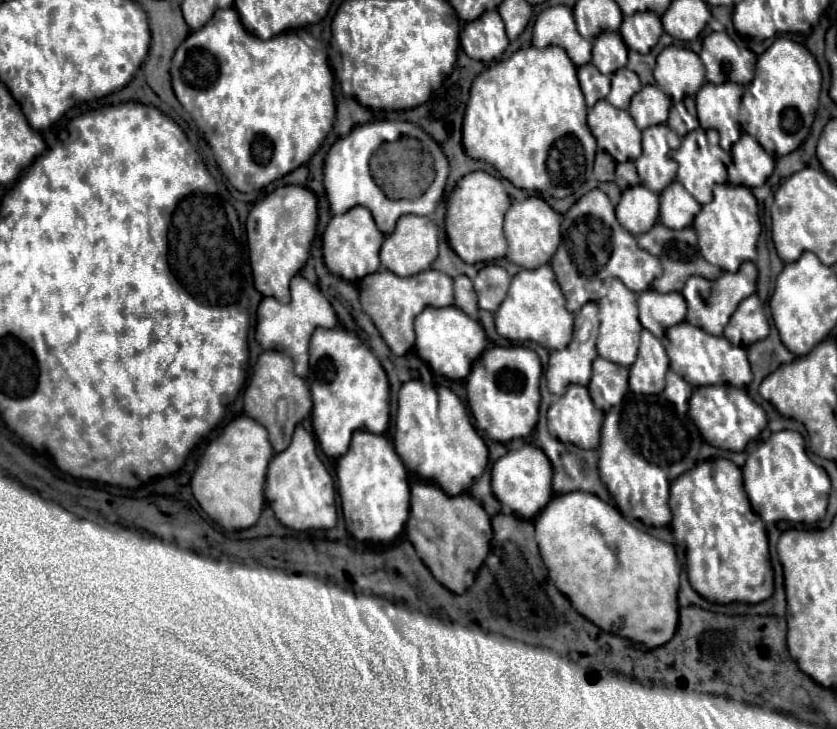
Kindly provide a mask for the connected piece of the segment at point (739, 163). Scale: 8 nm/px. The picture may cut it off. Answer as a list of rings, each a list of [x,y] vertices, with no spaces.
[[[742,135],[732,145],[732,161],[728,165],[727,181],[733,185],[762,187],[774,171],[774,155],[766,153],[752,135]]]

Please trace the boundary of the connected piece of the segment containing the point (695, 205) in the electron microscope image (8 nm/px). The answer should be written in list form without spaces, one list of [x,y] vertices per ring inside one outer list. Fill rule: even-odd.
[[[672,181],[660,193],[660,223],[670,229],[690,227],[698,211],[700,203],[678,181]]]

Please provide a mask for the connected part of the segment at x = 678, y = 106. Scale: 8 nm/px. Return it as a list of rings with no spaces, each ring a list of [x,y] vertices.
[[[686,97],[682,101],[674,102],[668,109],[668,121],[666,123],[676,135],[684,137],[687,133],[699,127],[695,100],[692,97]]]

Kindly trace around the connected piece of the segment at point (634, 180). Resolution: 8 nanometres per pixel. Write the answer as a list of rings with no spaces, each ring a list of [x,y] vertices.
[[[632,161],[620,163],[616,167],[616,185],[620,189],[628,189],[628,187],[634,187],[638,183],[640,183],[640,179],[638,179],[638,173],[636,173],[636,167]]]

